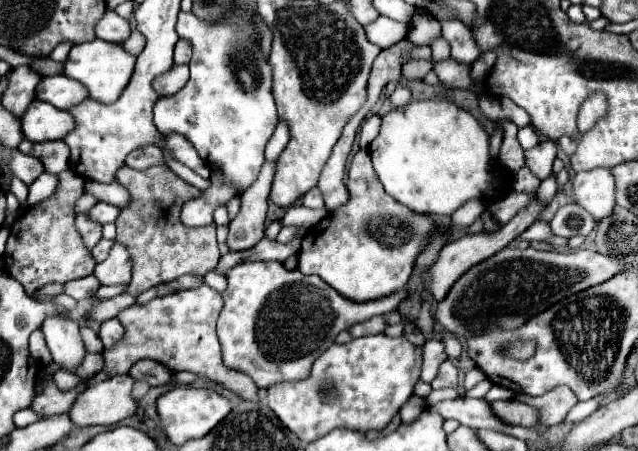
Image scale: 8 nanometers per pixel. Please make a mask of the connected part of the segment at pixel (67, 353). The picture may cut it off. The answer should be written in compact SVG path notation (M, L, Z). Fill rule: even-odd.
M46 318L40 326L46 344L52 352L56 364L64 370L74 370L82 358L86 356L86 348L82 336L78 332L78 324L70 318Z

